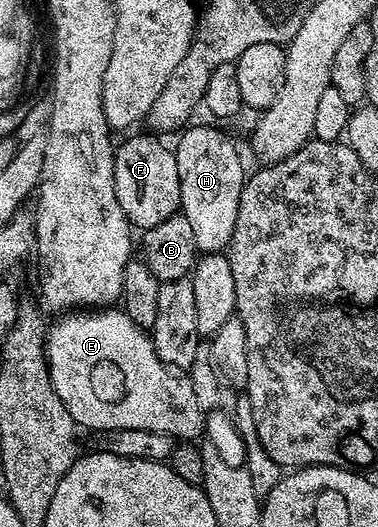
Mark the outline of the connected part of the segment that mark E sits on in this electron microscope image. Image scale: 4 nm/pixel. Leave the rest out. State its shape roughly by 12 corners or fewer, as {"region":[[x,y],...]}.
{"region":[[124,311],[46,329],[77,426],[205,432],[191,376]]}

